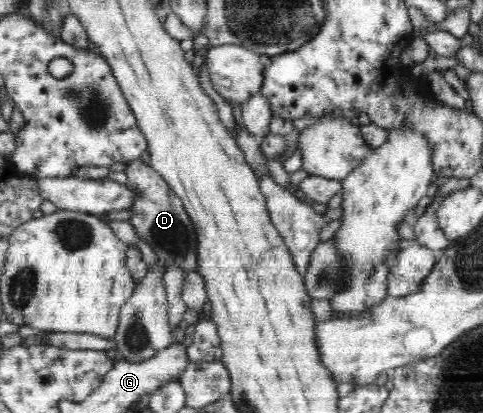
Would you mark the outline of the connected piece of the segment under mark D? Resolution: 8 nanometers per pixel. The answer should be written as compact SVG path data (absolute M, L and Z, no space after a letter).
M140 158L127 165L127 185L135 189L137 200L131 205L129 223L145 241L163 266L177 266L186 273L197 272L197 233L185 206L168 187L162 176Z

